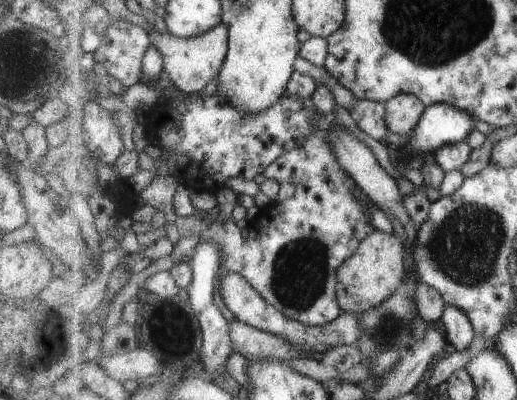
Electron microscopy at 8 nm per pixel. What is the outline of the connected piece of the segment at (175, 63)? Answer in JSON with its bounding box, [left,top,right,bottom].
[152,22,229,94]

